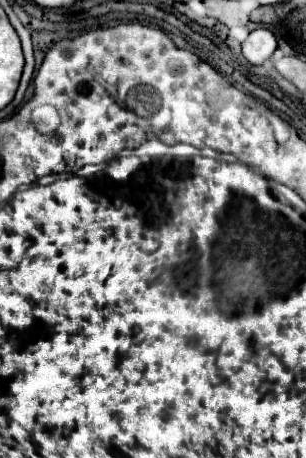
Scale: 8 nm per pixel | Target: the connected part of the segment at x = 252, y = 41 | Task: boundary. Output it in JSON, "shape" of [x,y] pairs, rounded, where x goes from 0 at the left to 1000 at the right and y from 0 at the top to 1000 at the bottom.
{"shape":[[[833,63],[794,94],[794,124],[827,142],[859,142],[905,107],[905,85],[879,63]]]}

